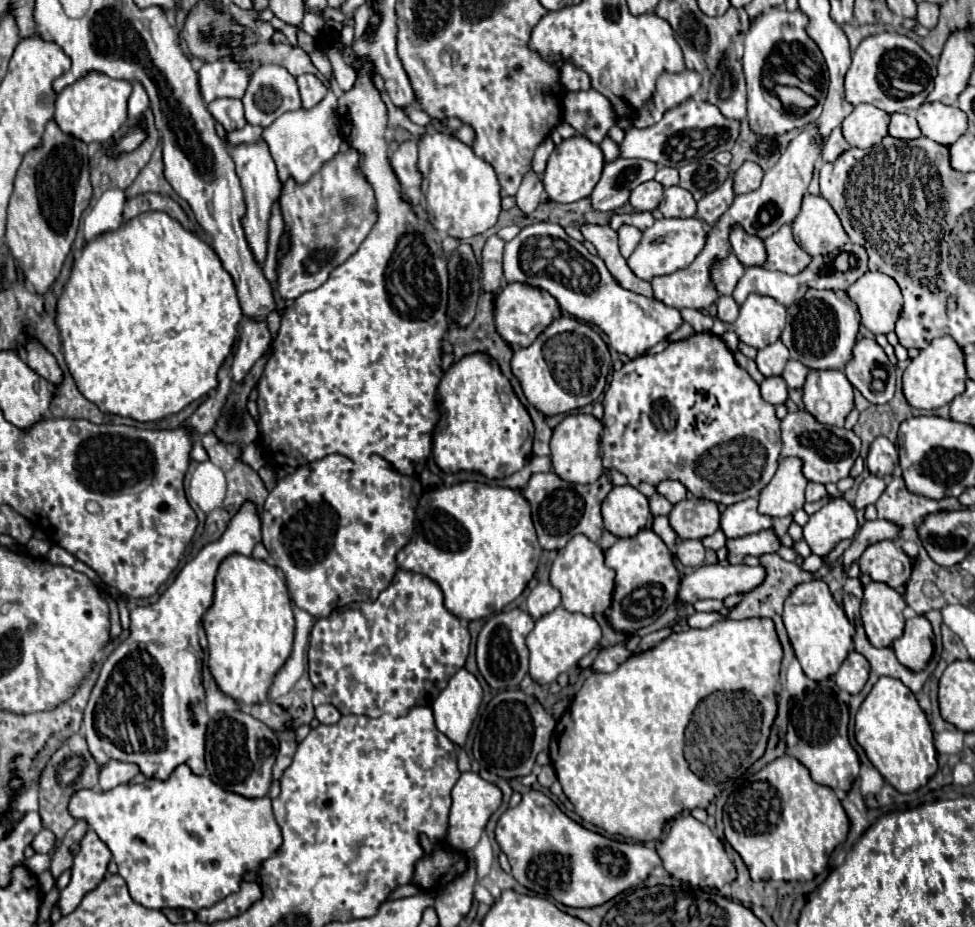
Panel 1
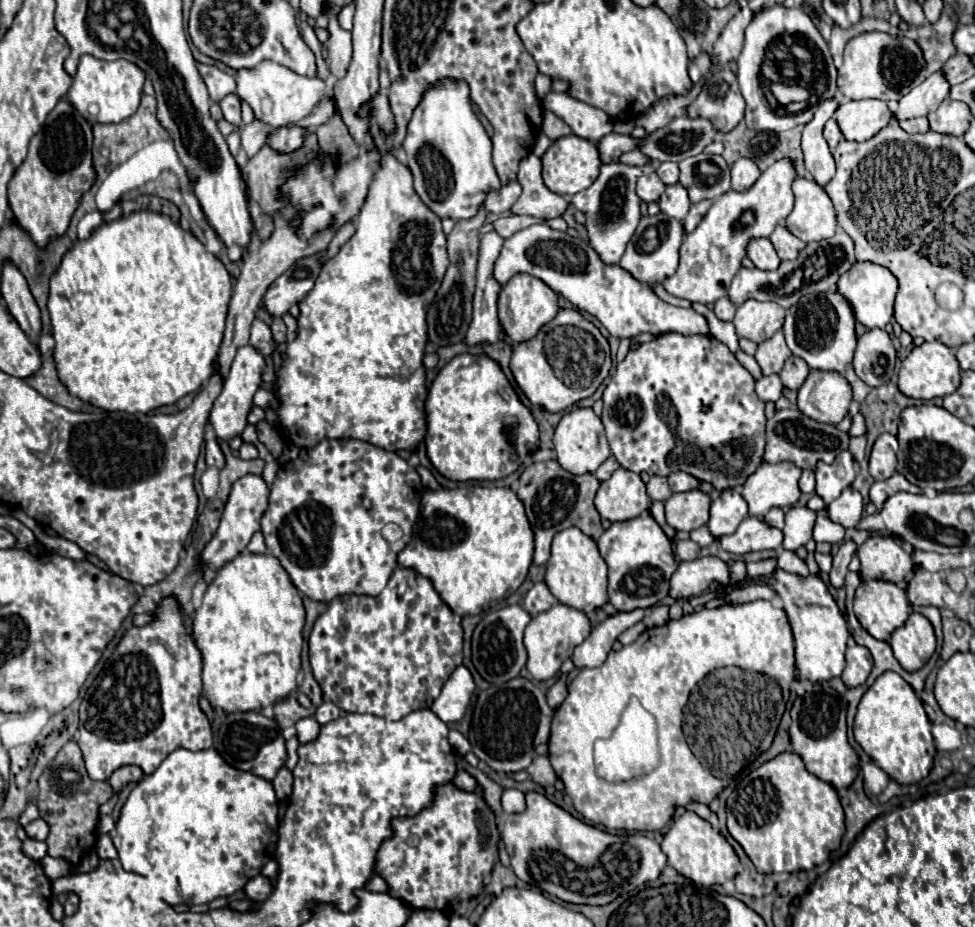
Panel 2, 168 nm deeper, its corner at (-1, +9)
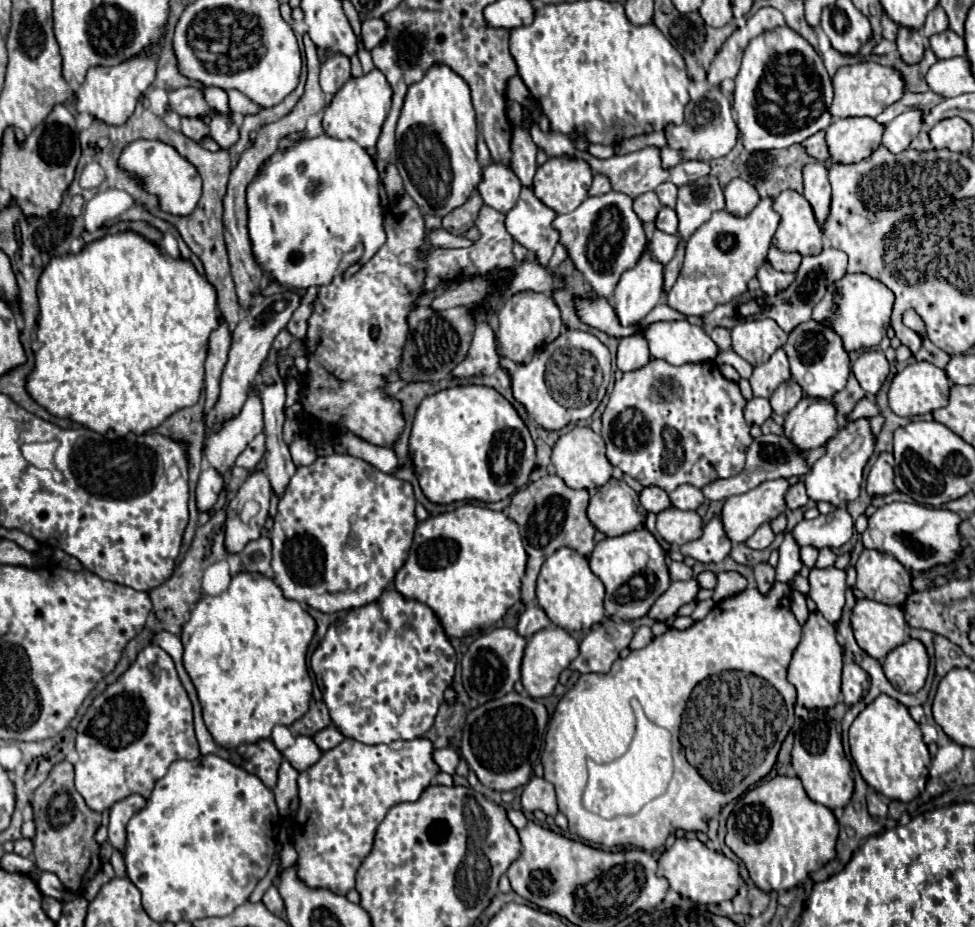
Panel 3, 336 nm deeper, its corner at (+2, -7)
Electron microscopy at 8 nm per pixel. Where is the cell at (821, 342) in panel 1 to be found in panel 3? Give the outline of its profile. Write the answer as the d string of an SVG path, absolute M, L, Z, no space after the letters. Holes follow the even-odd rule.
M808 320L790 332L784 350L790 358L792 378L800 384L800 388L808 396L830 400L836 392L840 392L846 386L848 374L850 374L850 360L842 346L840 336L832 328L818 324L814 320Z

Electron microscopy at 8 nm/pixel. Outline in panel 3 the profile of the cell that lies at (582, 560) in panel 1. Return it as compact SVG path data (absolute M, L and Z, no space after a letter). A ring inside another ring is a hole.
M560 548L550 558L546 558L536 584L536 600L540 608L548 612L548 618L568 632L590 630L606 614L602 604L604 584L594 576L588 560L570 548Z

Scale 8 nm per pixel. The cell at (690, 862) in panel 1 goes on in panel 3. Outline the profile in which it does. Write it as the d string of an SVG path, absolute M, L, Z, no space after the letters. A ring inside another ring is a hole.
M678 838L672 848L668 848L658 860L658 876L664 876L670 882L670 888L684 898L690 898L696 904L720 904L722 900L732 900L740 886L738 864L726 858L722 852L708 850L698 838Z

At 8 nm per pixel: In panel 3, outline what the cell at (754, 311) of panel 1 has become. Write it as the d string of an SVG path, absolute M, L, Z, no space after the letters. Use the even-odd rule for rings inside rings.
M770 318L746 320L731 330L732 350L748 364L764 364L788 340L788 334Z

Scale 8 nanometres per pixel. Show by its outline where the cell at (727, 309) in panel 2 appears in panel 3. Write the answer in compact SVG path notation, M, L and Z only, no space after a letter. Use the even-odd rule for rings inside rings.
M714 328L710 332L710 338L716 342L716 346L720 350L728 350L730 348L730 332L726 328Z

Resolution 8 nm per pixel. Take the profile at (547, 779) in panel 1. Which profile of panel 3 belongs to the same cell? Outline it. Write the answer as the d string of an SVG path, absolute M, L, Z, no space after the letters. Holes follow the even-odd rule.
M532 778L520 796L520 804L524 810L536 812L542 810L546 816L556 816L558 808L556 808L556 794L554 794L554 786L550 782L546 782L544 778Z

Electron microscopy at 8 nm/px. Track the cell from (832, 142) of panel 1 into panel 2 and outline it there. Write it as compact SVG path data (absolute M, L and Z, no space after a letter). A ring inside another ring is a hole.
M833 118L825 124L823 136L825 136L825 140L827 140L827 144L829 144L829 148L831 148L831 150L833 150L833 148L839 144L839 140L843 138L843 134L839 132L839 126L837 126L837 122L835 122Z

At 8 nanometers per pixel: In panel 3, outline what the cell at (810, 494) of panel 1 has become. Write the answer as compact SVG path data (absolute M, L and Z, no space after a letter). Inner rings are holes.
M802 482L792 484L792 486L788 488L788 492L786 492L784 500L786 500L786 506L788 506L790 510L796 510L796 508L806 506L808 496L806 496L806 488L804 488L804 484L802 484Z

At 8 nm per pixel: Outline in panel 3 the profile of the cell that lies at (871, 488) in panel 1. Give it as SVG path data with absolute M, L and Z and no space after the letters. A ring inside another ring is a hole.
M844 508L830 512L828 516L818 516L814 520L802 520L792 528L792 536L798 546L814 548L840 548L844 546L854 530L854 520Z

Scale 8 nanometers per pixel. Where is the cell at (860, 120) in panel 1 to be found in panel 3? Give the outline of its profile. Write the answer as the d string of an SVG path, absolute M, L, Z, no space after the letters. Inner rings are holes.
M838 118L826 130L832 162L854 164L868 158L880 146L884 126L874 118Z

